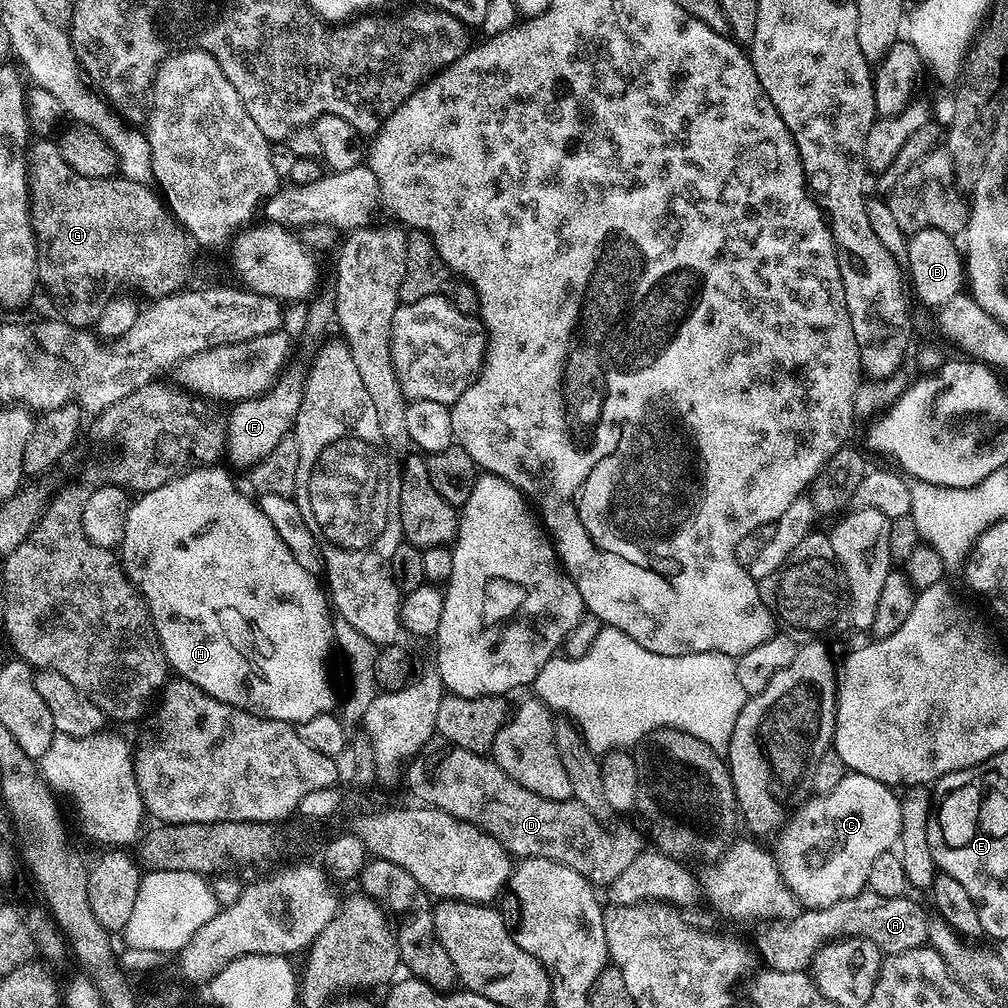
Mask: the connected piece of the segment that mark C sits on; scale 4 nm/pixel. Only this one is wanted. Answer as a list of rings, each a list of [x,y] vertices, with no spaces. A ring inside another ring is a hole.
[[[848,772],[834,790],[824,795],[813,795],[807,802],[791,813],[779,835],[780,852],[778,863],[780,873],[804,908],[825,908],[834,906],[834,902],[842,902],[846,898],[854,898],[868,886],[870,866],[887,857],[887,852],[897,847],[902,826],[900,813],[901,797],[895,796],[889,785],[878,782],[874,778],[866,778],[866,774]]]

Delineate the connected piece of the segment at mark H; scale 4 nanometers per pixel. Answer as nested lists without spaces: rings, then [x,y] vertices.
[[[209,466],[207,468],[191,469],[178,479],[171,480],[166,486],[162,486],[158,490],[150,490],[149,492],[143,493],[139,498],[133,499],[128,513],[126,514],[126,530],[124,531],[124,537],[122,538],[122,542],[118,549],[118,559],[123,567],[125,575],[128,576],[129,583],[131,583],[133,588],[140,593],[144,603],[148,605],[148,615],[152,618],[152,625],[156,631],[156,637],[160,639],[164,657],[168,659],[169,669],[171,669],[179,679],[188,680],[194,686],[201,688],[206,694],[210,694],[214,698],[218,698],[230,706],[244,708],[250,714],[254,714],[255,716],[265,716],[271,720],[286,720],[289,724],[295,726],[304,720],[314,718],[323,712],[332,712],[334,708],[334,706],[332,706],[332,684],[328,681],[328,651],[333,651],[334,648],[334,641],[332,638],[333,617],[331,615],[328,616],[328,612],[330,613],[330,600],[326,595],[325,589],[322,587],[321,581],[317,579],[315,575],[308,573],[306,570],[302,569],[301,566],[298,566],[294,554],[290,552],[282,538],[275,532],[270,524],[270,520],[268,520],[263,512],[261,512],[257,501],[253,498],[251,500],[248,496],[243,496],[243,494],[236,489],[235,482],[232,481],[231,474],[233,475],[233,473],[229,471],[227,467],[224,467],[225,469],[220,467],[221,466]]]

